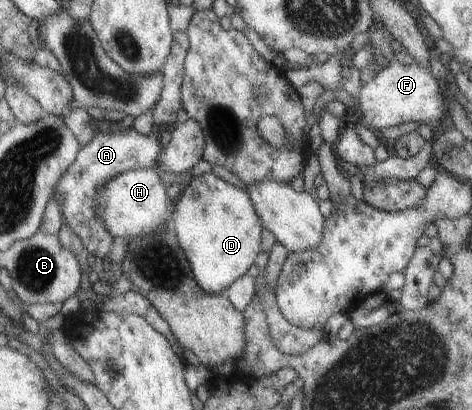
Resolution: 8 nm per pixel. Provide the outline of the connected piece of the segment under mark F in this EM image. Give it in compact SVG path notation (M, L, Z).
M393 60L378 71L372 80L360 86L355 108L358 116L361 116L362 126L375 133L379 133L382 128L411 121L429 125L434 130L445 114L444 100L441 86L434 81L428 69L421 68L417 63L402 65Z

